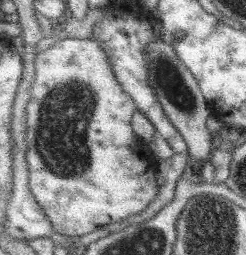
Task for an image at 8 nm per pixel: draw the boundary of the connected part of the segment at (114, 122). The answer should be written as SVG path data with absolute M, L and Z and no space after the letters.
M95 34L89 39L73 37L57 41L37 55L36 69L36 81L26 112L30 189L53 221L56 233L81 237L105 224L120 222L145 211L162 190L156 169L157 157L149 144L134 131L132 122L139 106L123 85L119 85L102 42L95 39Z

